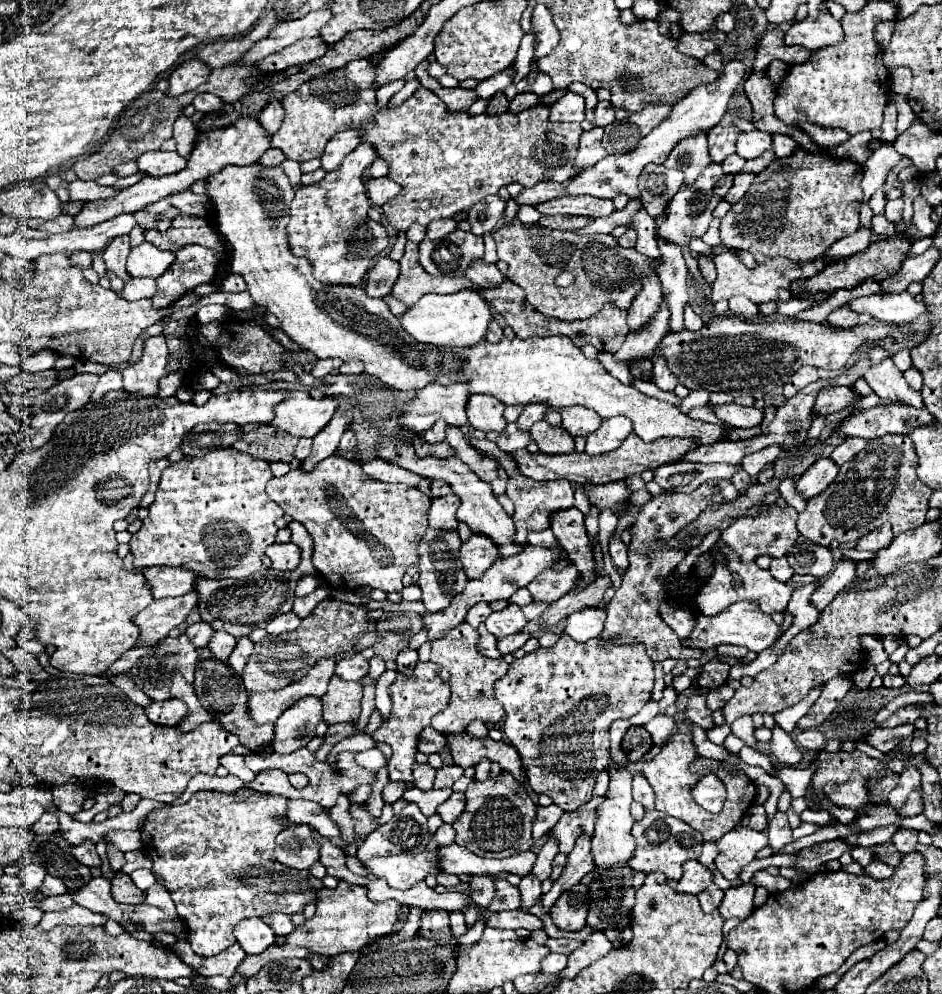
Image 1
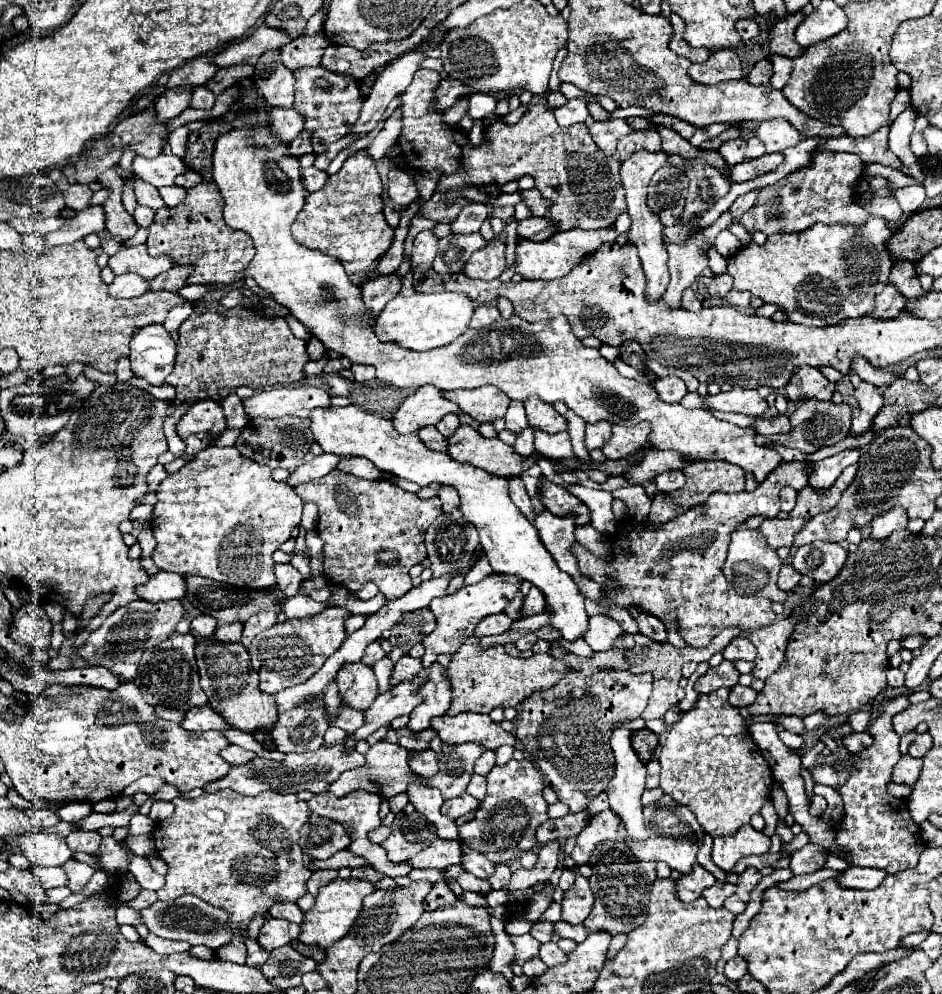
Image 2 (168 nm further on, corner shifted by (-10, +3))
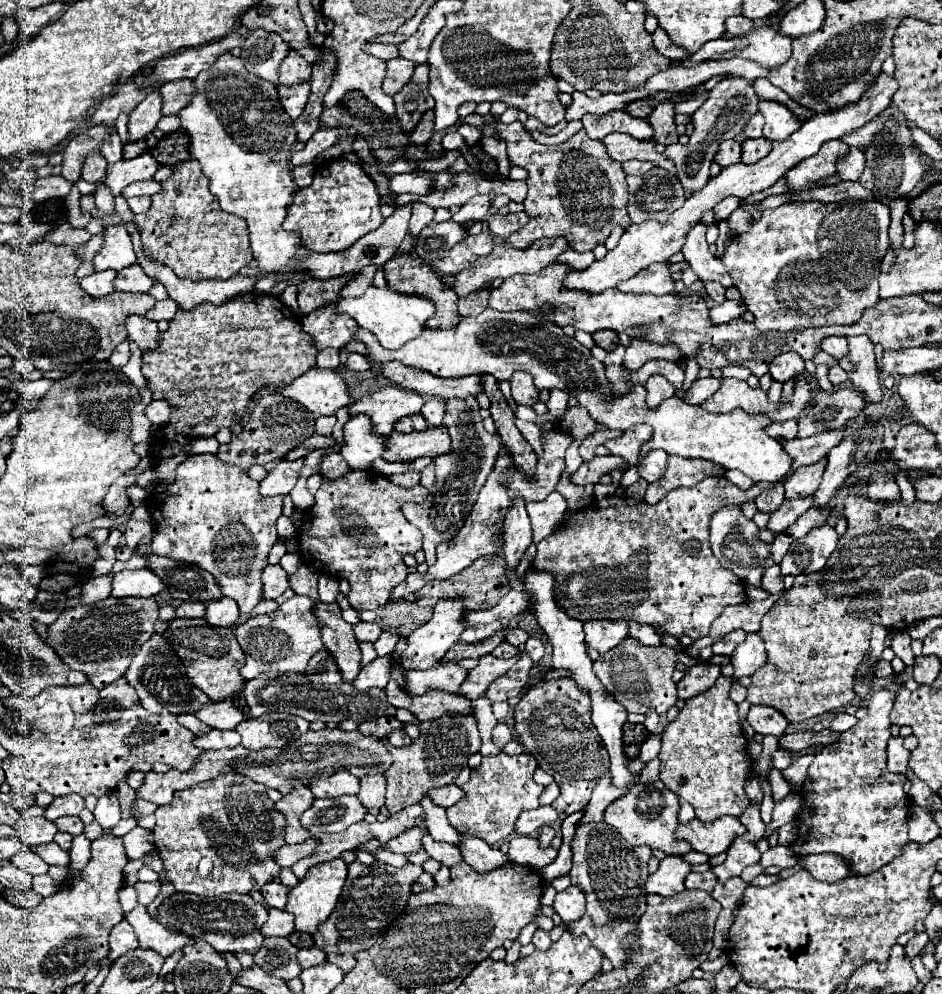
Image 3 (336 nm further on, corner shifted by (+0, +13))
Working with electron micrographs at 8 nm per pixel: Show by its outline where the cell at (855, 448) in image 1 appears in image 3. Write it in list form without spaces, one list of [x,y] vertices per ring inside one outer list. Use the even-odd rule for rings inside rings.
[[[823,457],[821,461],[817,461],[813,465],[799,467],[785,483],[785,499],[797,499],[797,497],[813,495],[823,479],[825,463],[827,463],[827,459]]]

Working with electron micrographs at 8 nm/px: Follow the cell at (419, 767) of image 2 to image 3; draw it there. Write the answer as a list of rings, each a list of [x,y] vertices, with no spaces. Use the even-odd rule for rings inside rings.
[[[395,731],[387,737],[387,741],[393,745],[393,747],[409,747],[413,743],[413,739],[405,733],[405,731]]]

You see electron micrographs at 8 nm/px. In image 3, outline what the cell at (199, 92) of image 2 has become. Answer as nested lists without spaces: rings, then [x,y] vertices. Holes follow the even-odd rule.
[[[179,79],[175,83],[163,83],[159,91],[163,95],[163,115],[179,113],[197,95],[195,81],[189,81],[189,79]]]

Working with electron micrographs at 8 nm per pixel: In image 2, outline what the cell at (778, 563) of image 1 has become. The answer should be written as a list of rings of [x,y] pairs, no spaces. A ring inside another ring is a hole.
[[[783,565],[783,567],[781,567],[781,573],[779,573],[777,585],[779,585],[779,589],[783,589],[783,591],[791,591],[791,589],[797,587],[799,579],[801,579],[801,573],[797,573],[791,565]]]

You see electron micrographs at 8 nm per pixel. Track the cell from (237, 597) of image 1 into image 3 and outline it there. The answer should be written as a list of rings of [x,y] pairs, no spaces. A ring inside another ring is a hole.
[[[149,537],[141,539],[139,551],[149,557],[149,569],[157,571],[157,575],[165,579],[165,585],[173,599],[209,603],[225,597],[215,577],[209,575],[207,571],[193,567],[191,563],[169,561],[169,559],[161,559],[159,555],[153,555],[149,551]]]

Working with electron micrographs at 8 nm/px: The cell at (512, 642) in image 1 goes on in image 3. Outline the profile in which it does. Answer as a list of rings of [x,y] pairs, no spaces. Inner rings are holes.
[[[511,629],[507,635],[505,635],[505,641],[507,643],[511,643],[511,645],[515,645],[515,647],[521,647],[525,641],[529,639],[529,633],[525,631],[525,629]]]

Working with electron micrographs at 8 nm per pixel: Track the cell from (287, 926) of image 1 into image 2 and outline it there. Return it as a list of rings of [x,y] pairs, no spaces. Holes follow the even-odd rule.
[[[277,901],[275,905],[271,905],[269,913],[275,919],[287,919],[297,925],[301,925],[303,921],[303,911],[297,907],[297,903],[289,903],[289,901]]]

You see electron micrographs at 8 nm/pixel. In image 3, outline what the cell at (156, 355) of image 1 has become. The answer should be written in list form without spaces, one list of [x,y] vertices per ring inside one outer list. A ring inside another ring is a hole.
[[[131,315],[125,323],[127,327],[127,337],[129,341],[137,343],[137,347],[145,353],[145,351],[155,351],[159,345],[159,327],[155,321],[147,319],[147,317],[137,317]]]

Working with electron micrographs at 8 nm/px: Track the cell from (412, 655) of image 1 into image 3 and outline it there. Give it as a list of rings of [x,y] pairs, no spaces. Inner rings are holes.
[[[385,655],[385,657],[377,657],[373,663],[365,665],[361,669],[361,673],[357,675],[357,679],[353,681],[353,685],[361,691],[371,689],[371,687],[379,687],[385,689],[389,677],[391,677],[391,669],[397,665],[393,655]]]

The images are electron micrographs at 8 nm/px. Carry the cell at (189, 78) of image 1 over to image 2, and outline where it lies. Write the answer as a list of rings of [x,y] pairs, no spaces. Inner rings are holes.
[[[177,87],[177,89],[165,91],[155,101],[157,123],[167,123],[169,119],[181,115],[189,107],[189,99],[191,99],[191,87]]]

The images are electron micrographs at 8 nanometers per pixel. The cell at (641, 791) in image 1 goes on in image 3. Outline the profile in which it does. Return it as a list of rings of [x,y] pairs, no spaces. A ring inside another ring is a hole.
[[[651,735],[651,737],[643,743],[643,747],[641,747],[641,755],[639,755],[641,761],[647,763],[647,761],[655,759],[657,753],[659,753],[659,747],[661,747],[661,737],[659,737],[659,735]]]

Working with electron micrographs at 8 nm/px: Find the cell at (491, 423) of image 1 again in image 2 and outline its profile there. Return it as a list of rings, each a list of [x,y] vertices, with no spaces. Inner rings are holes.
[[[483,387],[475,391],[445,391],[449,401],[455,401],[463,413],[471,415],[479,423],[491,423],[505,415],[511,399],[497,387]]]

